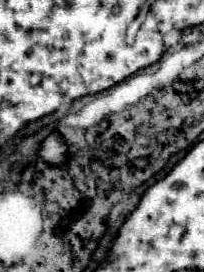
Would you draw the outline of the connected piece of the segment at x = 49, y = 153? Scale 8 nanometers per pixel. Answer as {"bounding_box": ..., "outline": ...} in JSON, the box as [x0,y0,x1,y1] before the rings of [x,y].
{"bounding_box":[41,133,67,165],"outline":[[[51,133],[43,145],[41,145],[41,157],[49,163],[49,165],[63,165],[65,163],[65,157],[67,155],[67,145],[65,141],[57,135],[57,133]]]}

